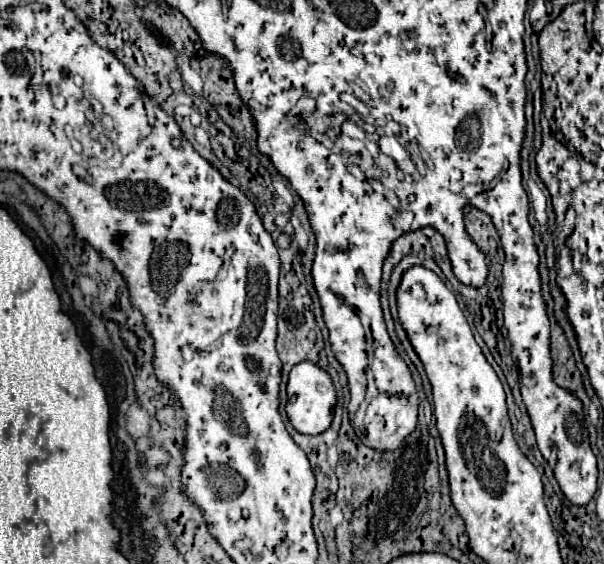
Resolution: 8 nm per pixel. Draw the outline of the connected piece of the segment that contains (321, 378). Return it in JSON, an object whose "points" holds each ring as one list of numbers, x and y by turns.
{"points":[[302,361,302,363,294,365,290,371,290,377,288,377,286,393,288,393,286,415,298,433,318,435,330,427,332,407,336,403,336,391,334,391,330,375,324,369,320,369,316,363,310,363,310,361]]}

